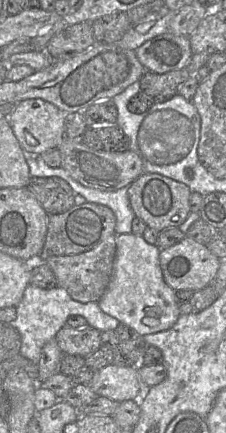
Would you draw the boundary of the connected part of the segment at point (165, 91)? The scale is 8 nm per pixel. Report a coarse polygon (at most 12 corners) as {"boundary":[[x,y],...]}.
{"boundary":[[186,69],[163,74],[145,71],[140,91],[150,103],[177,95]]}

